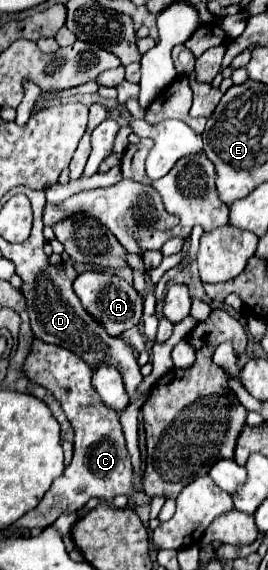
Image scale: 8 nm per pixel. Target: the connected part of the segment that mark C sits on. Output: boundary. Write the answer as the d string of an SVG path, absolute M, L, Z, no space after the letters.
M34 339L32 349L22 365L22 373L28 381L48 389L60 401L66 417L74 427L74 459L64 469L64 473L52 483L46 493L46 499L42 499L36 509L32 509L22 521L18 521L16 527L44 529L52 525L62 513L80 511L90 501L90 497L98 497L106 503L112 503L114 495L122 493L133 500L135 505L148 505L152 498L135 489L132 484L132 465L124 443L120 413L106 407L96 389L90 385L90 365L76 357L76 353L60 345L48 345L40 339Z

